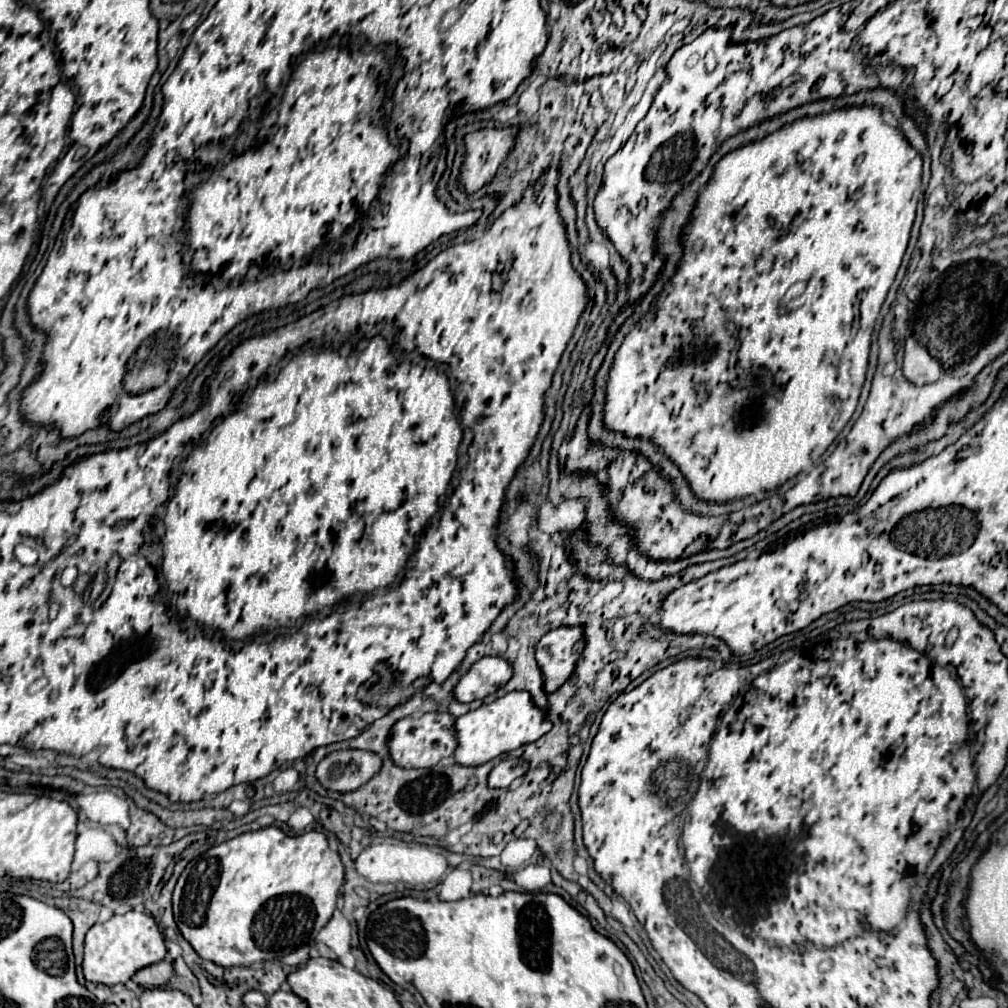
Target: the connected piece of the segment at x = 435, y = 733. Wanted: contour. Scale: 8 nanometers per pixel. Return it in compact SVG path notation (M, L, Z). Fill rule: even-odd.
M430 712L422 716L408 716L394 724L388 748L396 766L402 768L430 768L436 766L442 758L448 758L456 750L456 730L454 716L448 712Z

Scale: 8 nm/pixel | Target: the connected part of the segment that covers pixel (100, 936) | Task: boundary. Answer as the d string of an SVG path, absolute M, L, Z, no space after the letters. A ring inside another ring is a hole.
M130 910L122 916L112 916L102 924L94 924L86 932L82 970L88 982L114 986L128 982L134 976L134 972L154 962L160 962L164 956L166 956L164 936L158 930L154 918L150 914Z

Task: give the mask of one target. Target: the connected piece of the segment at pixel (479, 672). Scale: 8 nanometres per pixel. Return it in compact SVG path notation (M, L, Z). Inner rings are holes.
M486 656L460 678L452 694L458 702L482 700L504 686L512 678L512 674L514 668L510 660L506 660L504 656Z

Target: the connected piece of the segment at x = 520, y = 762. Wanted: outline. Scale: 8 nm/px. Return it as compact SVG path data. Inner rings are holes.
M506 758L498 766L494 766L494 770L490 772L488 786L490 788L508 788L510 782L524 776L528 772L528 768L530 768L530 764L524 758Z

